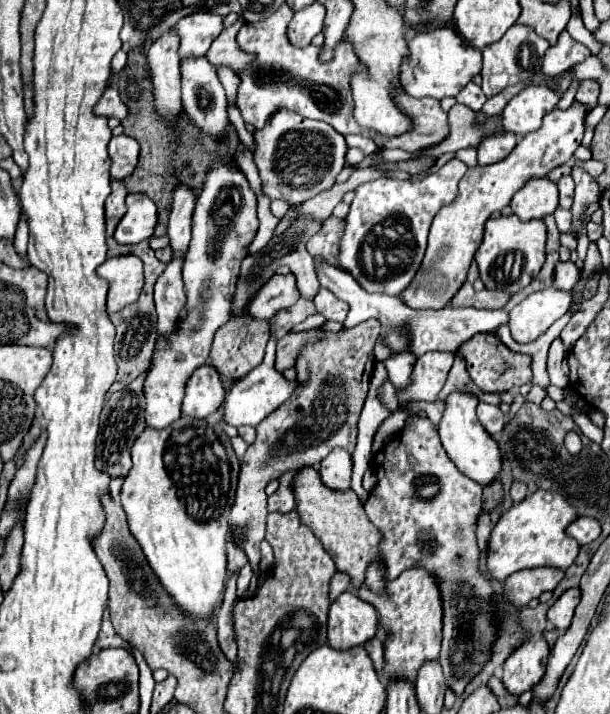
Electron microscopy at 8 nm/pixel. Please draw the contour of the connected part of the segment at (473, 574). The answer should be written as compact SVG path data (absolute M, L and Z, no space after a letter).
M409 415L399 437L389 441L373 459L371 467L377 475L377 485L371 489L371 495L365 503L365 513L369 521L379 529L379 555L385 561L387 575L391 579L399 577L401 571L409 567L427 567L433 569L441 583L443 597L443 647L441 647L441 667L447 685L461 695L465 685L481 671L483 663L489 659L491 643L495 641L493 625L493 605L491 605L491 583L479 573L479 547L475 539L475 517L481 509L481 487L477 481L463 477L455 469L455 463L445 455L445 449L439 441L437 429L429 419L419 415Z

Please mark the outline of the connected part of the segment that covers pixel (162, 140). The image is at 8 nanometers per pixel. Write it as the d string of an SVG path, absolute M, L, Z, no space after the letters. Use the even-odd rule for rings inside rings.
M131 51L127 67L119 75L119 92L125 105L129 107L129 115L121 121L121 125L125 125L123 127L125 135L137 139L139 145L141 145L139 163L135 167L135 173L131 173L131 177L125 179L125 185L127 185L129 193L145 193L155 201L157 213L159 213L159 221L157 221L157 227L155 227L155 237L161 237L161 235L167 233L167 219L169 219L169 213L171 213L171 191L173 191L175 181L181 179L183 183L193 187L195 193L199 195L209 163L219 153L223 155L225 151L229 151L233 155L235 147L237 147L237 135L235 135L235 129L231 125L229 131L227 131L225 143L219 145L213 137L209 137L209 135L201 133L197 127L193 127L185 115L175 123L175 131L167 129L165 123L159 121L159 117L157 117L155 109L153 109L153 93L151 93L151 81L149 81L149 73L147 71L149 69L147 69L145 51ZM129 83L139 85L141 99L131 101L125 95L125 87Z

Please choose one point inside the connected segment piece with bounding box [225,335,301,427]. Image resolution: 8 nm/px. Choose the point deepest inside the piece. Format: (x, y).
(264, 389)

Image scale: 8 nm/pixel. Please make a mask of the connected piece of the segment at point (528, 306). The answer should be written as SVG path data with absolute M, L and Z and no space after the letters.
M555 287L531 293L509 311L511 337L517 343L539 339L571 305L571 293Z

